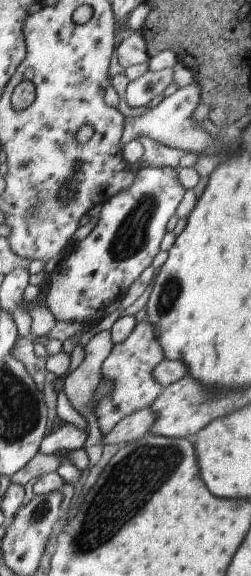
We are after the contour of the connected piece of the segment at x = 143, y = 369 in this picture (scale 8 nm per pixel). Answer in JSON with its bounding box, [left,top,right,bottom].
[95,318,164,435]

